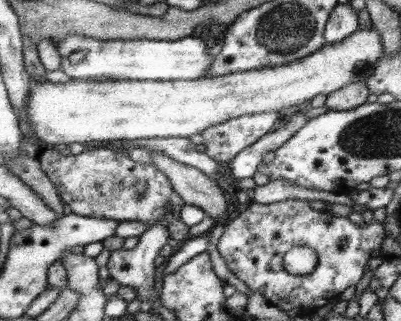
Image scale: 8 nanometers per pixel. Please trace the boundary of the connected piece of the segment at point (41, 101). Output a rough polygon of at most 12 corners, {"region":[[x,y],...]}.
{"region":[[374,27],[192,81],[39,83],[48,148],[189,138],[374,77]]}

